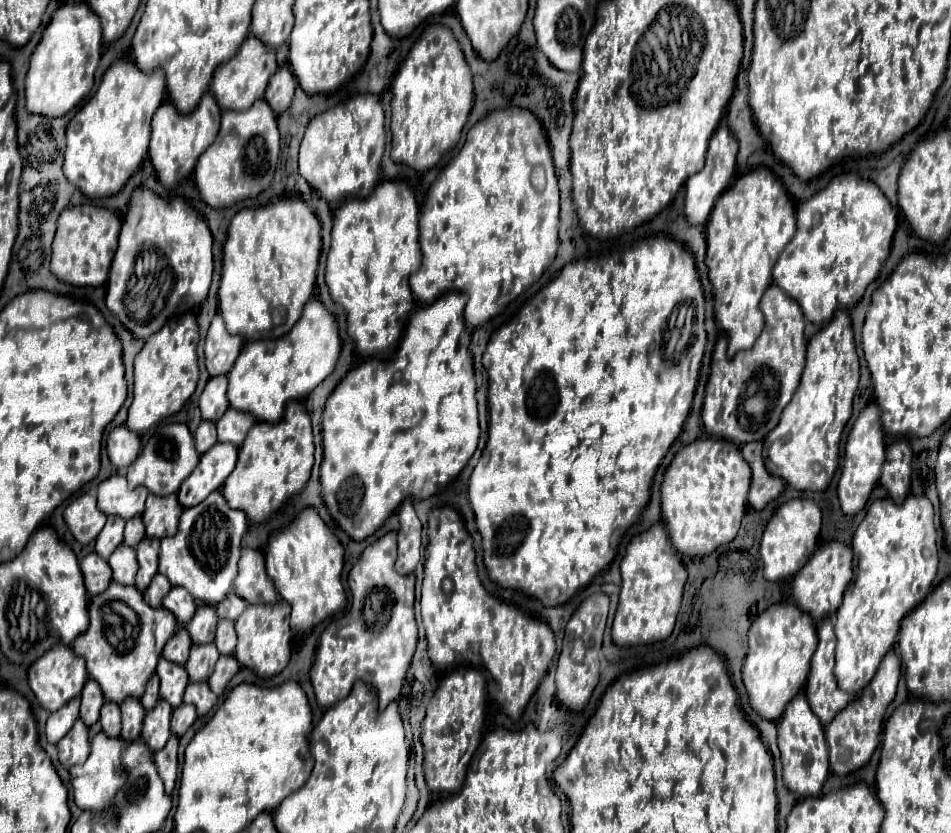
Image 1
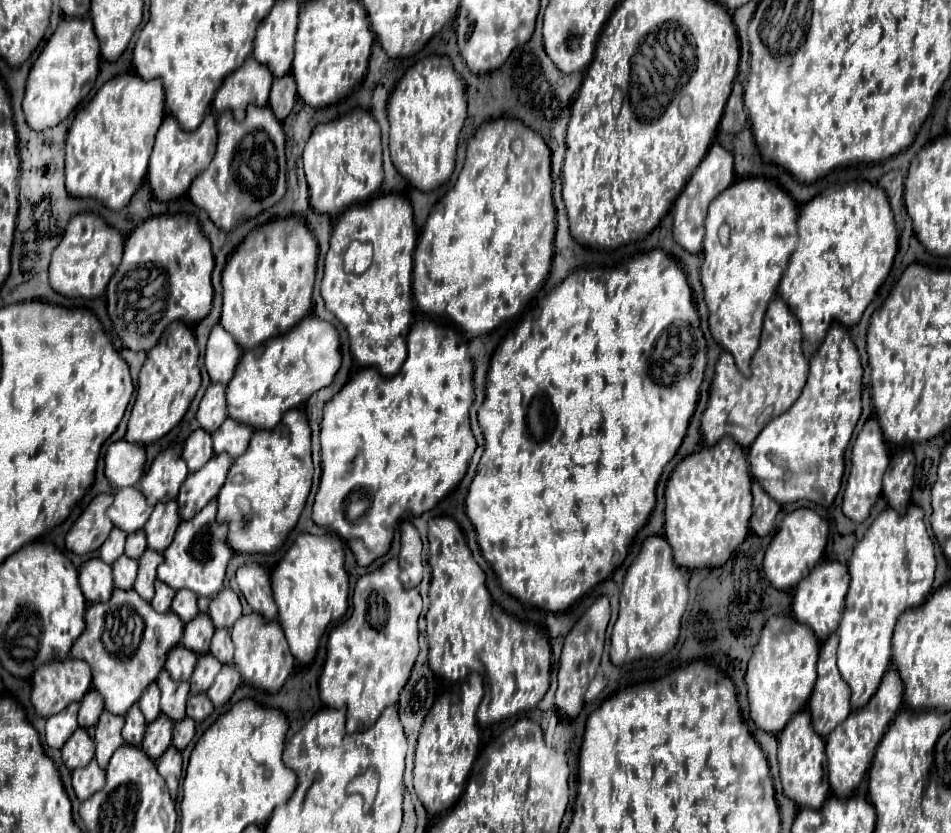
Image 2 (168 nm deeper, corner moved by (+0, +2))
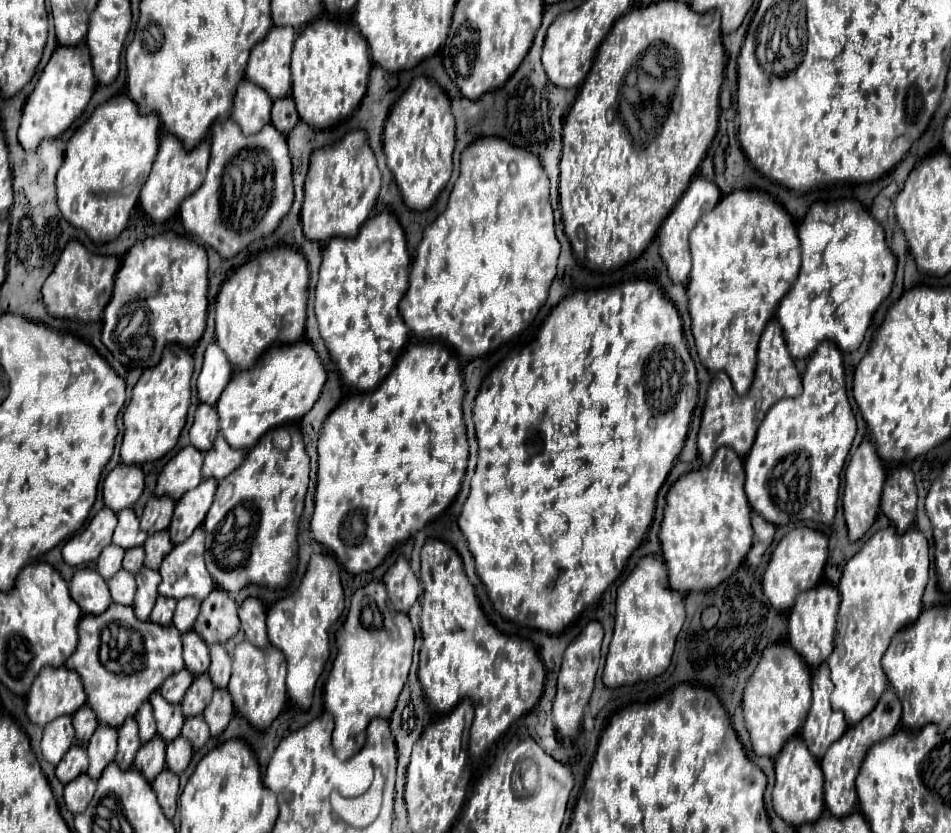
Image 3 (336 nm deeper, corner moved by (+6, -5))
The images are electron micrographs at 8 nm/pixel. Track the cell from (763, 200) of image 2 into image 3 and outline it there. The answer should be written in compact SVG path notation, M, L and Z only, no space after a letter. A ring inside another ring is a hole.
M736 189L734 193L722 197L720 203L694 227L690 233L690 253L692 269L686 291L698 357L710 373L726 373L734 391L742 395L754 381L760 335L800 271L800 243L794 221L768 193L756 189Z

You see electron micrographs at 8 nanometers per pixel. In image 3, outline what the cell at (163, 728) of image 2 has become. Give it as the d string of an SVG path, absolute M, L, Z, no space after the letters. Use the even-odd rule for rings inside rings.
M154 737L154 741L148 741L138 751L134 759L134 769L138 769L148 783L152 783L156 775L164 769L164 757L166 757L166 741Z

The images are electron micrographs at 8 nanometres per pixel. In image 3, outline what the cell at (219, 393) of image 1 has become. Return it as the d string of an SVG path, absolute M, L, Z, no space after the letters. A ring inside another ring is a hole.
M204 403L198 405L196 415L194 415L194 425L190 429L192 445L198 451L206 453L212 447L216 435L218 435L218 413L216 413L216 409L210 405L204 405Z

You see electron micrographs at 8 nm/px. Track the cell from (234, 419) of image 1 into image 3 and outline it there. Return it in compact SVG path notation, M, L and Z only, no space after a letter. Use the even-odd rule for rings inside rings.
M218 435L212 449L204 453L204 467L202 467L202 477L204 479L216 479L222 481L224 477L228 477L228 473L232 473L234 469L238 469L238 465L242 465L246 453L240 449L232 449L230 445L226 445L224 437Z

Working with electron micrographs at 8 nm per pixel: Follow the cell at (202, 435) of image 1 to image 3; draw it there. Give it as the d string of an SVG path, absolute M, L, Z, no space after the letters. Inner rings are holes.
M192 445L184 447L168 465L162 469L156 483L156 497L168 495L172 501L180 501L182 495L202 483L202 461L204 453L194 449Z

